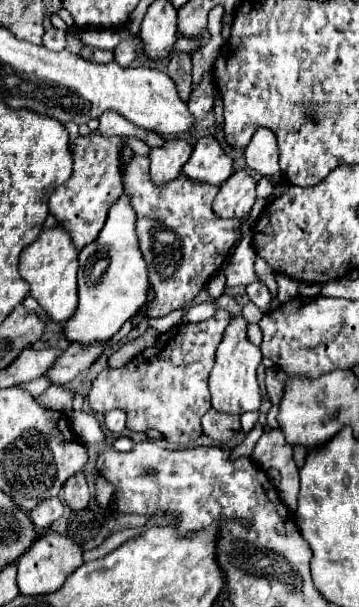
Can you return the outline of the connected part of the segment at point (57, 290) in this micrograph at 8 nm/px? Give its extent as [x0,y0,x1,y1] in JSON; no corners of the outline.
[21,225,79,323]

